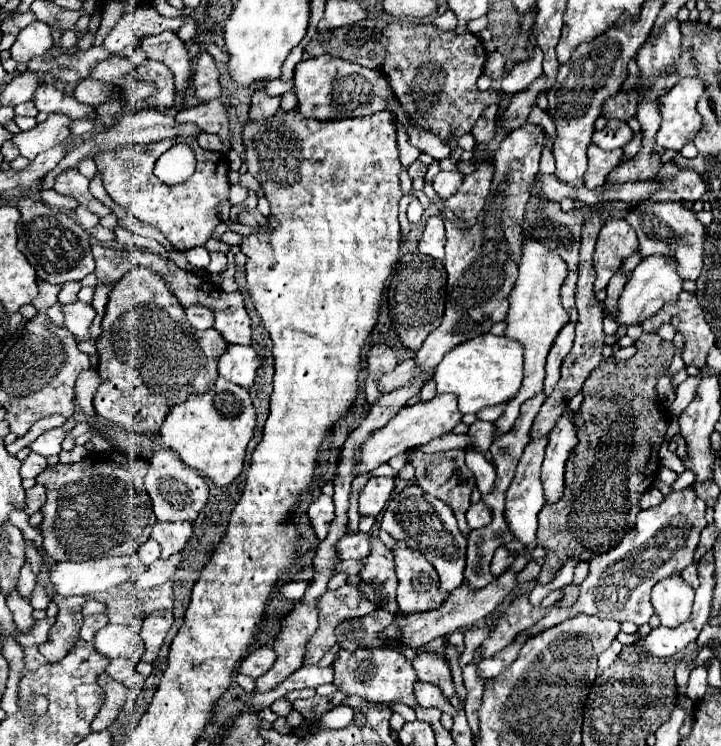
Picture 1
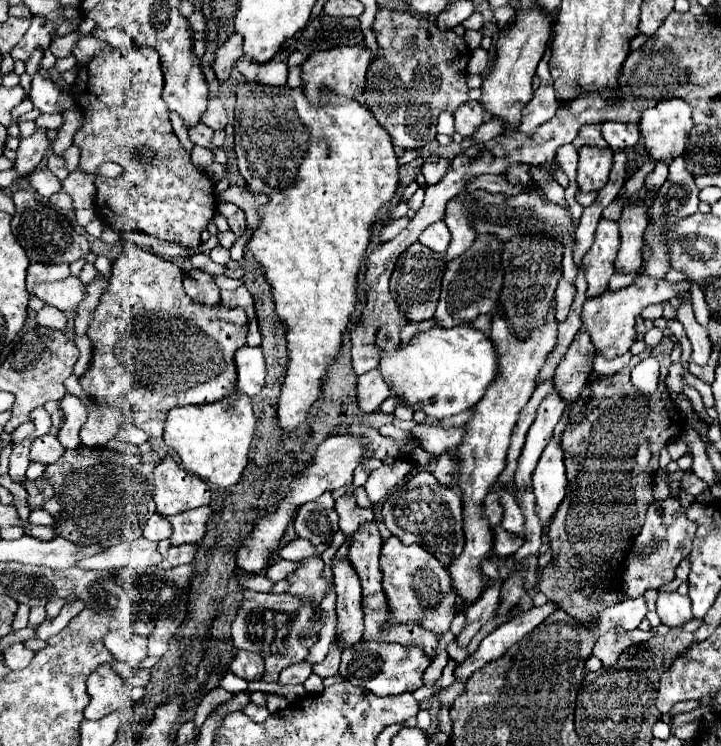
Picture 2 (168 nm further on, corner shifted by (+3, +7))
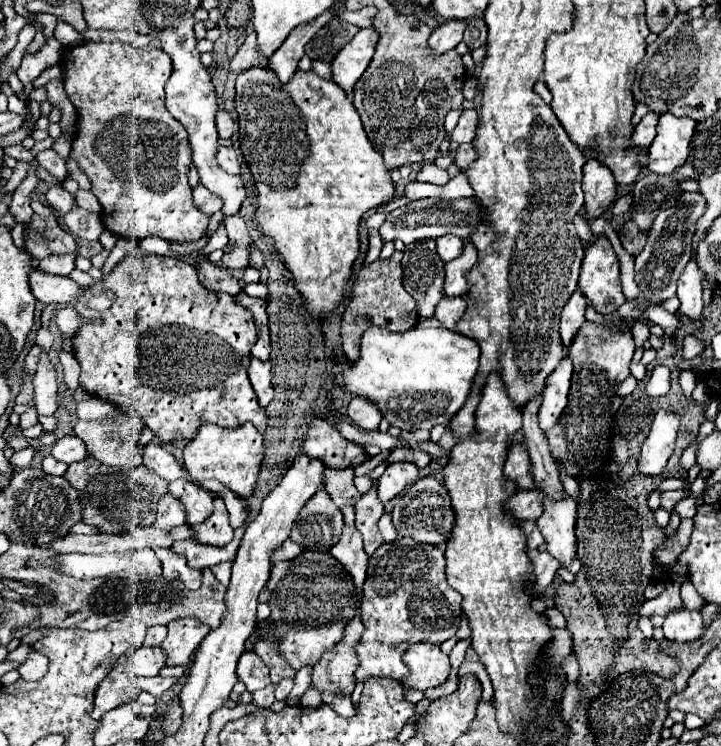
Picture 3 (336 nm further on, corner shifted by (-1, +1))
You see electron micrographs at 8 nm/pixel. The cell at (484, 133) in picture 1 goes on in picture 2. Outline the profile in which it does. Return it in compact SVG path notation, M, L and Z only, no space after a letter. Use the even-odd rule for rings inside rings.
M468 101L458 109L458 113L454 113L454 119L456 119L456 131L462 137L470 137L484 121L484 107L480 101Z

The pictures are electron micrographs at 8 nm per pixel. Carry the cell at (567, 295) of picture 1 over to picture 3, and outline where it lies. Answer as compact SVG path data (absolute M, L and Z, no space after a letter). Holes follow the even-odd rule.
M574 291L574 295L570 297L570 301L562 309L560 335L562 335L562 343L564 343L566 349L572 345L576 333L580 331L582 323L586 321L586 317L584 317L586 305L588 305L588 299L580 291Z

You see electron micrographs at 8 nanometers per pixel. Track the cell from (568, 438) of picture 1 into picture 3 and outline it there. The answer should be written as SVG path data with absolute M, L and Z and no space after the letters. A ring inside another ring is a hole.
M546 497L544 513L536 521L546 539L548 553L562 565L570 565L576 557L576 517L576 501L572 501L572 497L560 503Z

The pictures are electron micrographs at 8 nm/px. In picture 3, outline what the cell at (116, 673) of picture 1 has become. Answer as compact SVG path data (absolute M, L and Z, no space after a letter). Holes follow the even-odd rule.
M138 677L138 687L142 691L148 691L152 695L162 695L168 691L172 685L176 685L176 679L166 679L166 677Z

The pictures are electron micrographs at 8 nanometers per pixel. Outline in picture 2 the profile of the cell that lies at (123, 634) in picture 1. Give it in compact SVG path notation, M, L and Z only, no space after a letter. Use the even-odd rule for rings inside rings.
M116 629L104 635L106 649L114 655L116 661L128 663L132 669L138 667L138 663L146 657L146 637L128 633L126 629Z

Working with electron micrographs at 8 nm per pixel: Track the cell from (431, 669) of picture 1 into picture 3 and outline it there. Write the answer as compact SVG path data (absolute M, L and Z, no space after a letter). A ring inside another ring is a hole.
M374 479L370 491L364 493L362 499L356 503L356 529L364 537L364 551L368 555L372 555L376 551L376 547L380 547L384 543L382 535L378 531L378 525L376 525L378 519L382 517L382 513L384 513L384 505L378 499L376 487L378 485L376 485L376 479Z

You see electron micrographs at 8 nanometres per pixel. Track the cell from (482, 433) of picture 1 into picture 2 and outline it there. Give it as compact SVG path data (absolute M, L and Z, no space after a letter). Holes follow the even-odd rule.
M416 425L410 429L412 435L418 439L420 447L426 449L430 455L438 455L444 451L454 451L454 447L460 445L460 439L466 433L466 427L428 427L428 425Z

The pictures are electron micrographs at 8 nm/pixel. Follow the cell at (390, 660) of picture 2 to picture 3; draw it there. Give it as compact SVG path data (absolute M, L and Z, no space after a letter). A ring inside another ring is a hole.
M412 645L404 655L404 663L408 665L410 675L402 681L402 685L410 685L420 691L446 683L450 675L448 655L436 645Z

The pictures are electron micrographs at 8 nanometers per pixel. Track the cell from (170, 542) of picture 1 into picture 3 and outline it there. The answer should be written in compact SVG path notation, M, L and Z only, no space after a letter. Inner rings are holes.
M220 497L214 499L214 513L200 523L198 527L192 527L196 533L196 541L206 545L228 545L232 541L232 527L228 523L228 511L224 507L224 501Z

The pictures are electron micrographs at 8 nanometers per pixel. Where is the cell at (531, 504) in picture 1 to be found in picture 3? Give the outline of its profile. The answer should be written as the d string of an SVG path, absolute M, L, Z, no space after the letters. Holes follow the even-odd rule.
M564 357L560 361L560 365L548 377L546 389L542 393L544 399L542 399L542 405L538 411L542 431L548 431L550 427L554 427L554 423L558 423L560 413L564 411L564 407L568 403L570 377L572 377L572 361L568 357Z

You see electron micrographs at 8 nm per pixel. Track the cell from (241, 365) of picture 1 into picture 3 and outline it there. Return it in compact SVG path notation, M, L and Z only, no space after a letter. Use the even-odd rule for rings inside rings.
M252 357L248 367L250 383L258 395L258 401L262 407L266 407L274 399L274 387L272 387L272 371L268 361L258 361Z

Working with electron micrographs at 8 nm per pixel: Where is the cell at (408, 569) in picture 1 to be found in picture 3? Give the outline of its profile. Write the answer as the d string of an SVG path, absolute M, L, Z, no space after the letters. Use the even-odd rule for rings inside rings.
M400 537L374 551L368 561L360 601L364 633L354 647L360 661L354 673L356 681L366 681L370 677L390 677L402 681L408 675L402 655L410 645L442 645L446 639L456 635L462 619L462 595L448 587L444 567L446 559L440 547L416 543L412 537Z

